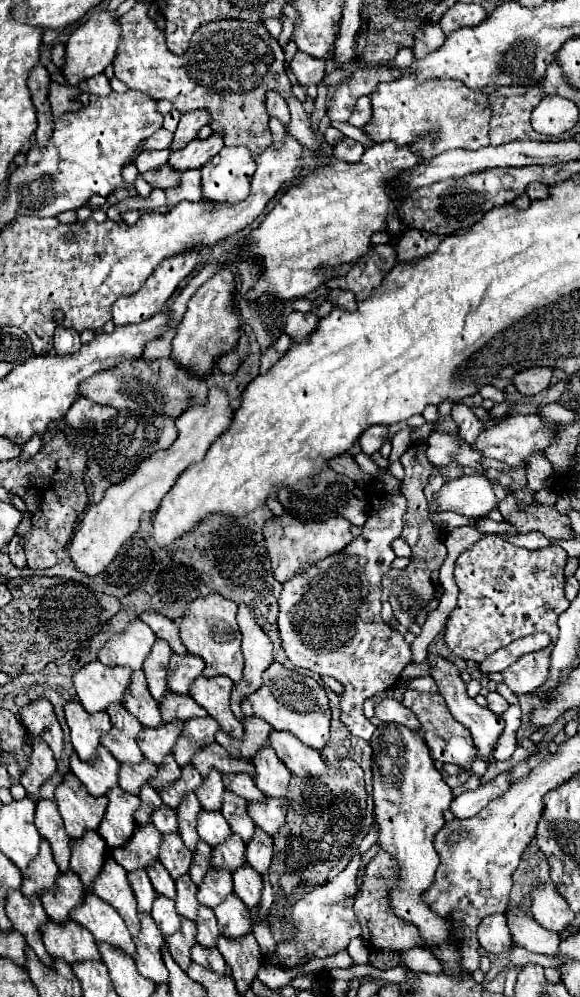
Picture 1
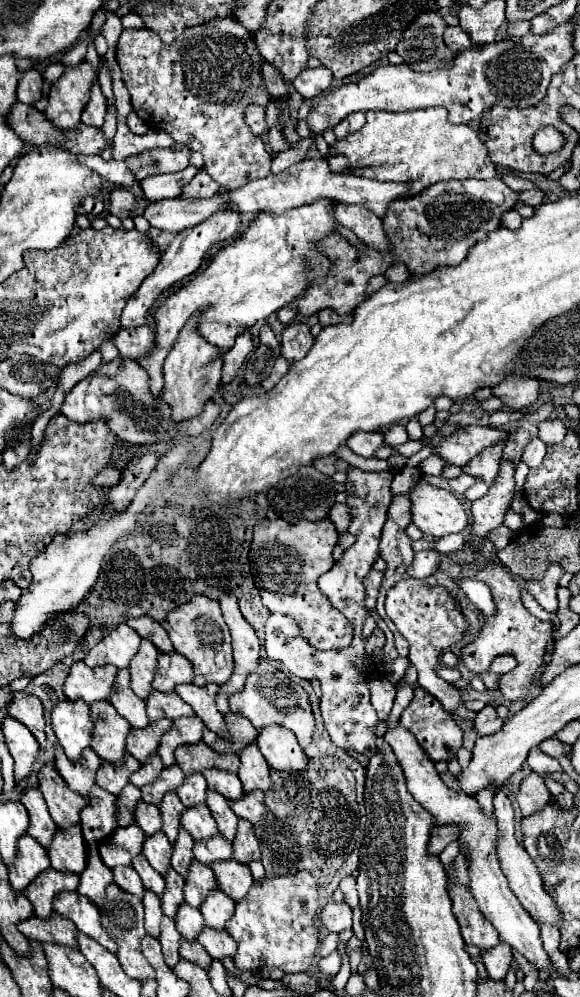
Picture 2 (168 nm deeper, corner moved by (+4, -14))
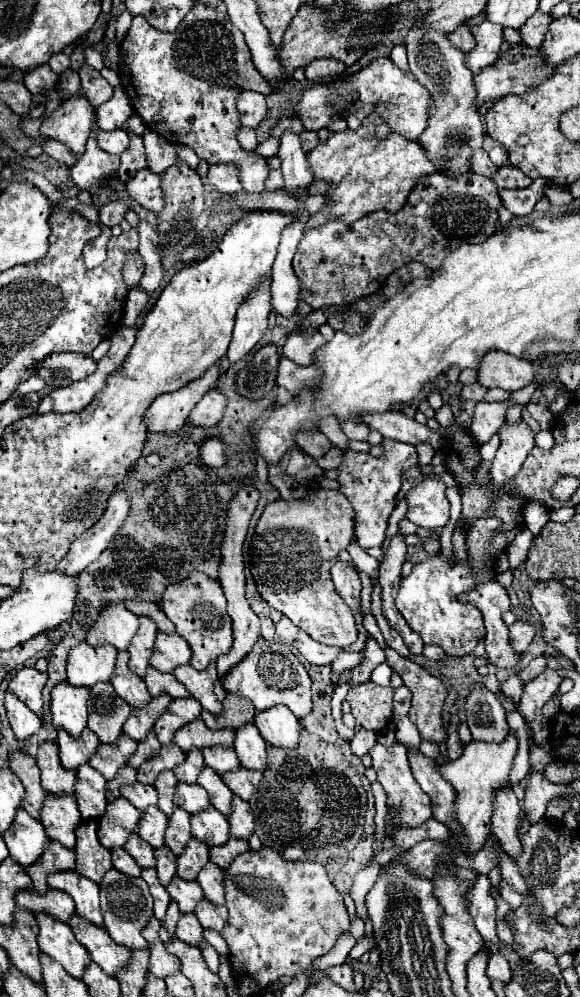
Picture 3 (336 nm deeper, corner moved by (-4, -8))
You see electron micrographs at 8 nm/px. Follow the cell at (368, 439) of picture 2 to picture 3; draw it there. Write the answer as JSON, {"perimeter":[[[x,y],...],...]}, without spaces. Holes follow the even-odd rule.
{"perimeter":[[[342,420],[340,422],[340,430],[350,438],[350,440],[366,440],[366,436],[370,434],[370,428],[364,426],[364,422],[360,420]]]}

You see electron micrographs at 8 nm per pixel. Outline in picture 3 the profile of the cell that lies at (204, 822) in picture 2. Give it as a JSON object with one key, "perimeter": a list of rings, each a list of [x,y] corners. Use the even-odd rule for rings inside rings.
{"perimeter":[[[186,782],[176,784],[176,792],[174,792],[172,800],[174,800],[176,806],[188,810],[190,814],[196,814],[196,812],[210,806],[206,790],[198,784],[186,784]]]}

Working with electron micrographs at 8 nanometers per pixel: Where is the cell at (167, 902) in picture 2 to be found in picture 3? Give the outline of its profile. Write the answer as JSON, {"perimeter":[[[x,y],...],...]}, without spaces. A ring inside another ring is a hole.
{"perimeter":[[[162,846],[162,848],[154,850],[154,858],[156,858],[158,878],[160,878],[162,886],[168,886],[168,882],[176,874],[176,856],[172,854],[172,850],[168,850],[168,846]]]}

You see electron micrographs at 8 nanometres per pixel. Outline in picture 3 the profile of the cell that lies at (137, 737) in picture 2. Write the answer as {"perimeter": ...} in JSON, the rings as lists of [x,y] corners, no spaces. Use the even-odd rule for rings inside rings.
{"perimeter":[[[160,694],[156,698],[152,698],[148,702],[148,706],[144,708],[134,708],[132,716],[124,722],[124,734],[128,734],[130,738],[134,738],[136,742],[144,740],[146,734],[152,730],[156,718],[160,714],[164,714],[164,710],[168,710],[168,702],[172,698],[168,694]]]}

